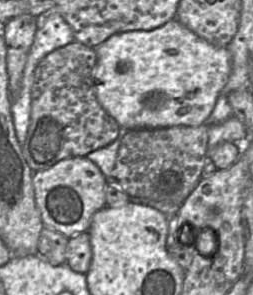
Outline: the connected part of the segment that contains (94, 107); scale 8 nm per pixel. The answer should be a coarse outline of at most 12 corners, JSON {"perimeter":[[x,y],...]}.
{"perimeter":[[95,49],[35,69],[22,146],[33,172],[118,137],[96,98]]}

